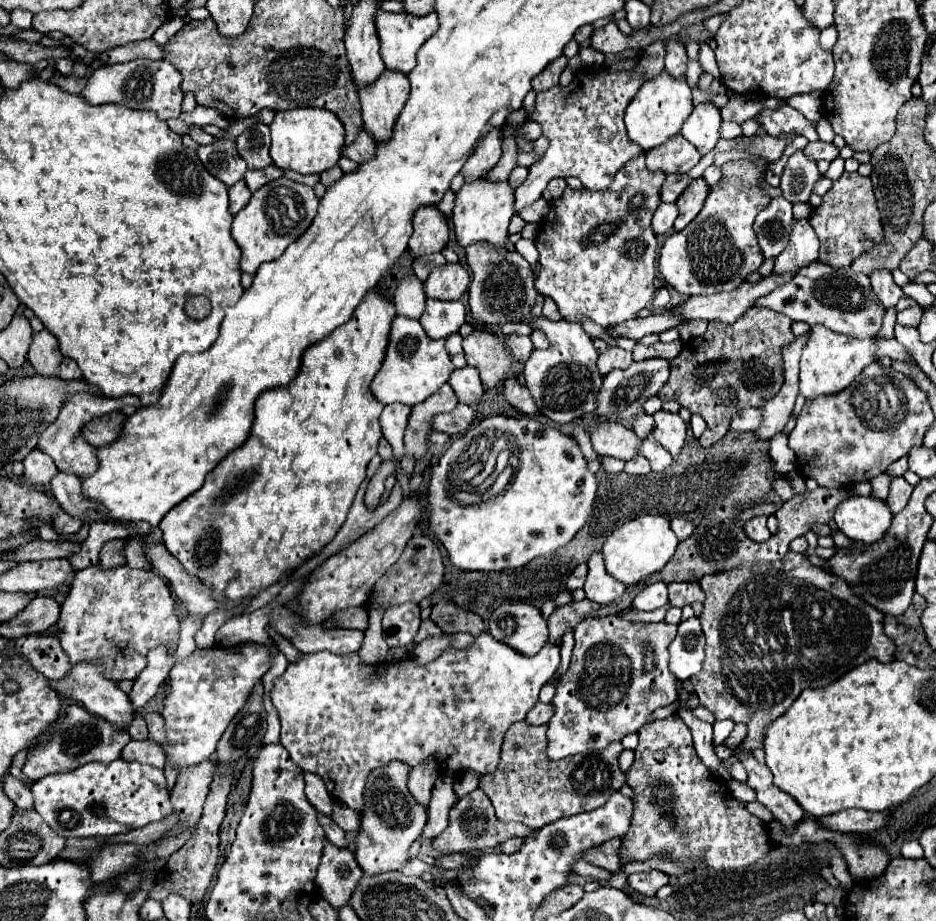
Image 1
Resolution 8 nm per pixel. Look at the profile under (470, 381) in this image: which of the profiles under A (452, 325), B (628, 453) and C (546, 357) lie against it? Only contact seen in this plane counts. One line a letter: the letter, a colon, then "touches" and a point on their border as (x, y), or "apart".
A: apart
B: apart
C: apart

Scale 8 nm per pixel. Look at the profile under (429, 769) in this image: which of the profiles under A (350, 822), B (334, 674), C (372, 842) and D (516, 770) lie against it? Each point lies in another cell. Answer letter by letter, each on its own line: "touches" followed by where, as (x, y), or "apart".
A: apart
B: touches (425, 761)
C: touches (411, 794)
D: apart

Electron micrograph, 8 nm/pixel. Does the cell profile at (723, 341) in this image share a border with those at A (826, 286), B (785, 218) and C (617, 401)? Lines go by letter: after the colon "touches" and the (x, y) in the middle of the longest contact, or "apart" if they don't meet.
A: touches (775, 311)
B: apart
C: touches (667, 380)

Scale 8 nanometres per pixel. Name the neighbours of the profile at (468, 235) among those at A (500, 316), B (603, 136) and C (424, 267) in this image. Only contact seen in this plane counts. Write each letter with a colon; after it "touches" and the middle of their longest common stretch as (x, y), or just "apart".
A: touches (487, 243)
B: touches (513, 202)
C: apart

